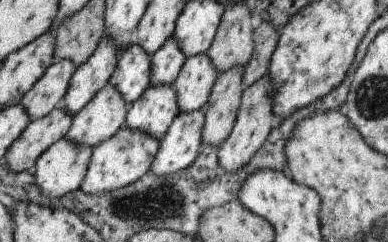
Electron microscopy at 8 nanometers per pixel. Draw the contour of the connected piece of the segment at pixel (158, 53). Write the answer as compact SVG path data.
M170 36L152 54L149 83L152 87L168 84L178 75L185 57L178 47L177 41Z

